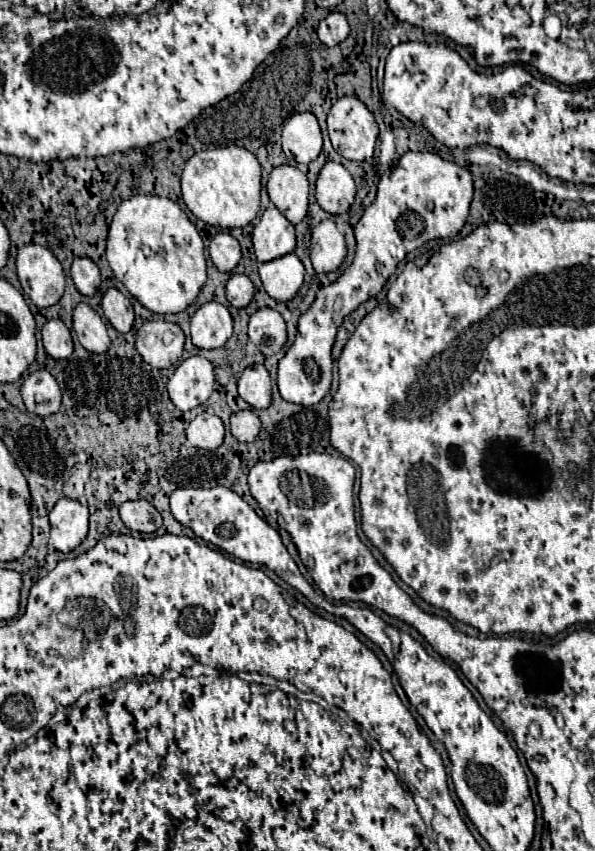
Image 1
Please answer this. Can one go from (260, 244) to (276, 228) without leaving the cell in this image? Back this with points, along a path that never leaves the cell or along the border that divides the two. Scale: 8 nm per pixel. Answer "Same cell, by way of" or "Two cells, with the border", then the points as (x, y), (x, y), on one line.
Same cell, by way of (267, 236)

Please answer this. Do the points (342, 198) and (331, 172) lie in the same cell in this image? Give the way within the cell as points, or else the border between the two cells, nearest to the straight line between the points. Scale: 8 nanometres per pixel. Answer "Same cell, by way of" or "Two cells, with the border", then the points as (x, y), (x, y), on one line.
Same cell, by way of (340, 183)

